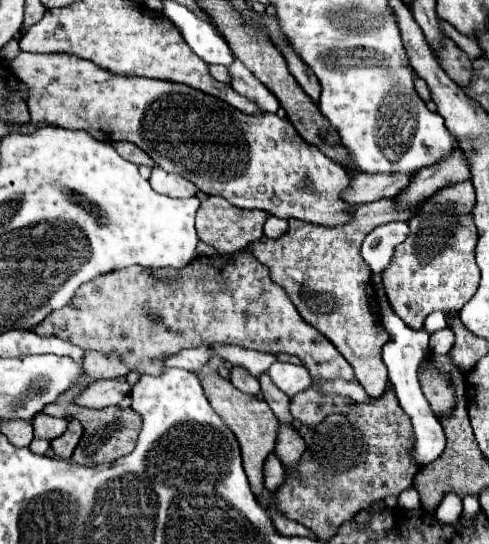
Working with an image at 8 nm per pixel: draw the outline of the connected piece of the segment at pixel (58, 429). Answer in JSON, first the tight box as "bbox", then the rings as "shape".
{"bbox":[32,414,68,440],"shape":[[[36,414],[32,420],[34,426],[34,438],[44,438],[44,440],[54,440],[62,432],[66,432],[68,420],[66,418],[54,418],[46,414]]]}

